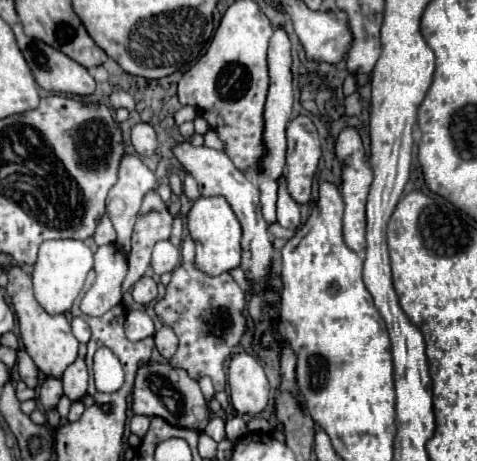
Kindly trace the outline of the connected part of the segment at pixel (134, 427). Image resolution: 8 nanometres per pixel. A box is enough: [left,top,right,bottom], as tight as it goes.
[130,416,150,438]

